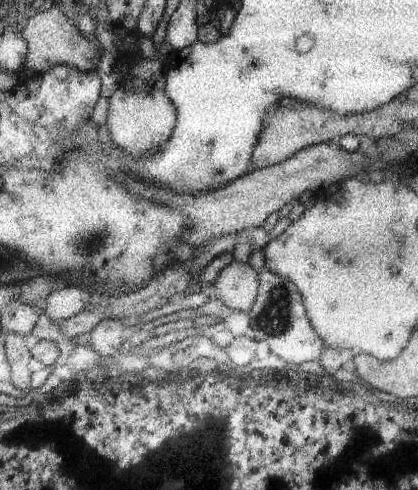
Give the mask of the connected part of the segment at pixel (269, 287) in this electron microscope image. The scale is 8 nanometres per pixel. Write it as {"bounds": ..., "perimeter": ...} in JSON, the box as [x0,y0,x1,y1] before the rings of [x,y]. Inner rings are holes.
{"bounds":[248,269,324,365],"perimeter":[[[262,269],[256,275],[256,279],[258,279],[258,291],[254,303],[248,311],[248,317],[252,331],[256,331],[258,337],[262,337],[262,335],[268,337],[268,339],[258,339],[258,341],[268,345],[264,349],[270,349],[272,355],[284,359],[290,365],[318,359],[324,345],[306,319],[302,298],[294,283],[290,283],[288,279],[273,274],[266,269]]]}

